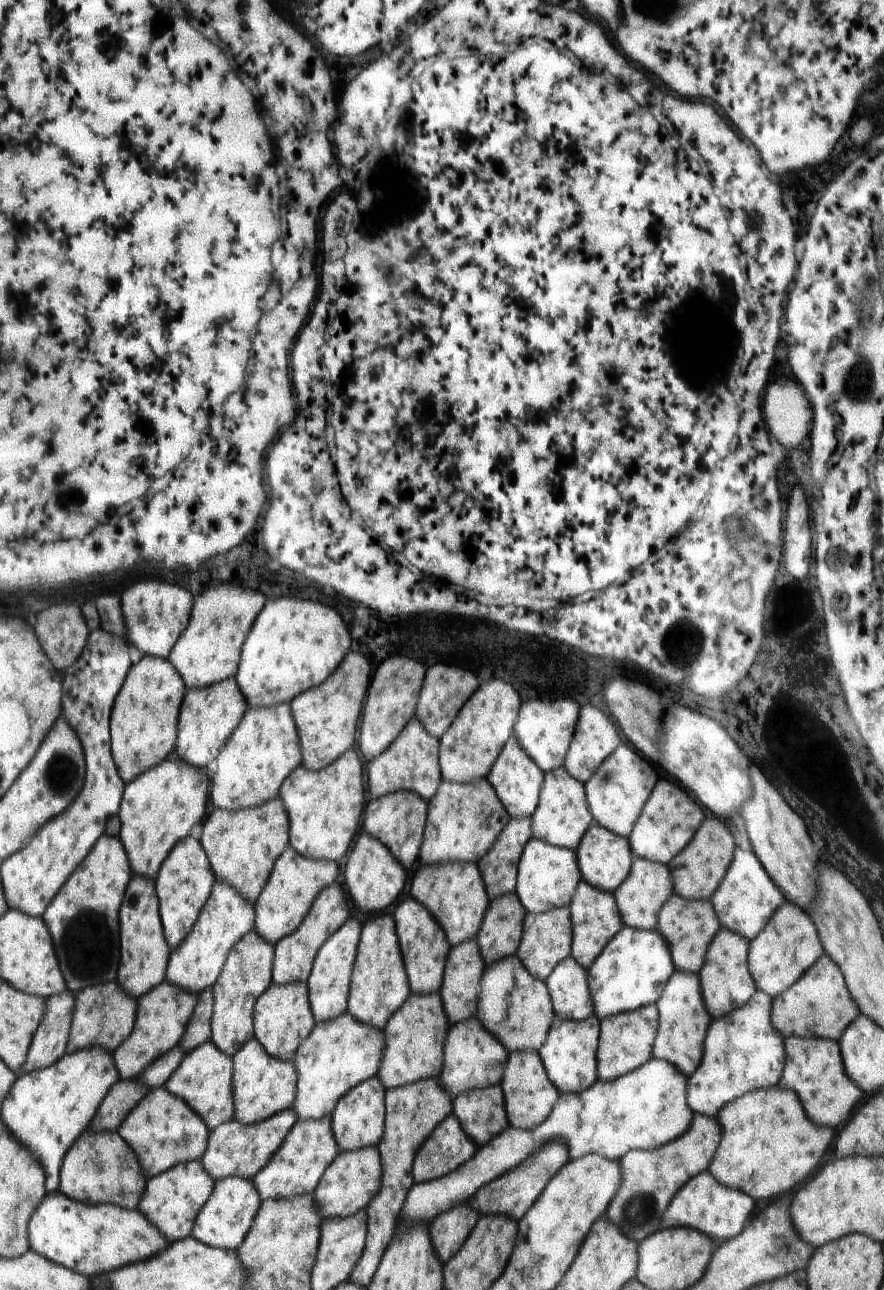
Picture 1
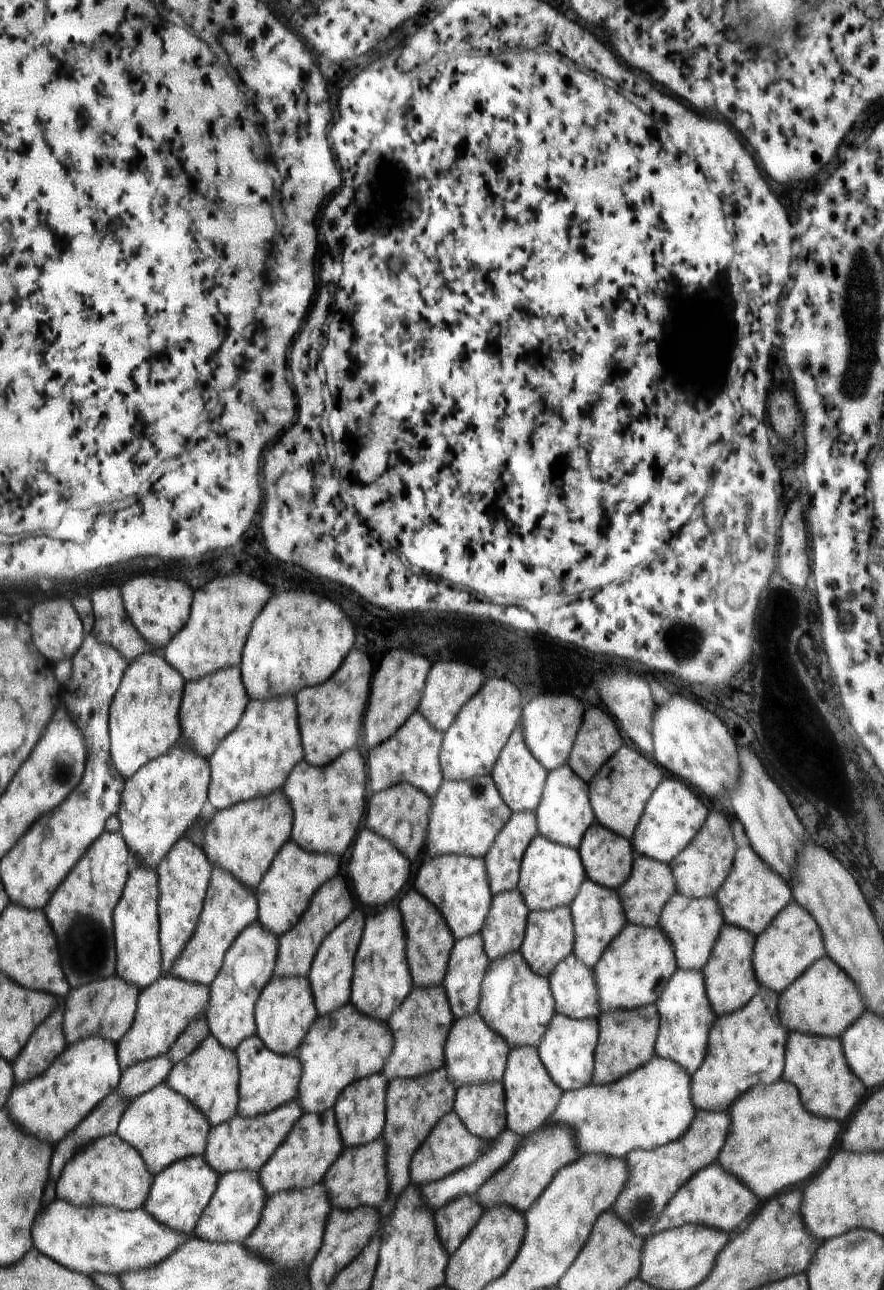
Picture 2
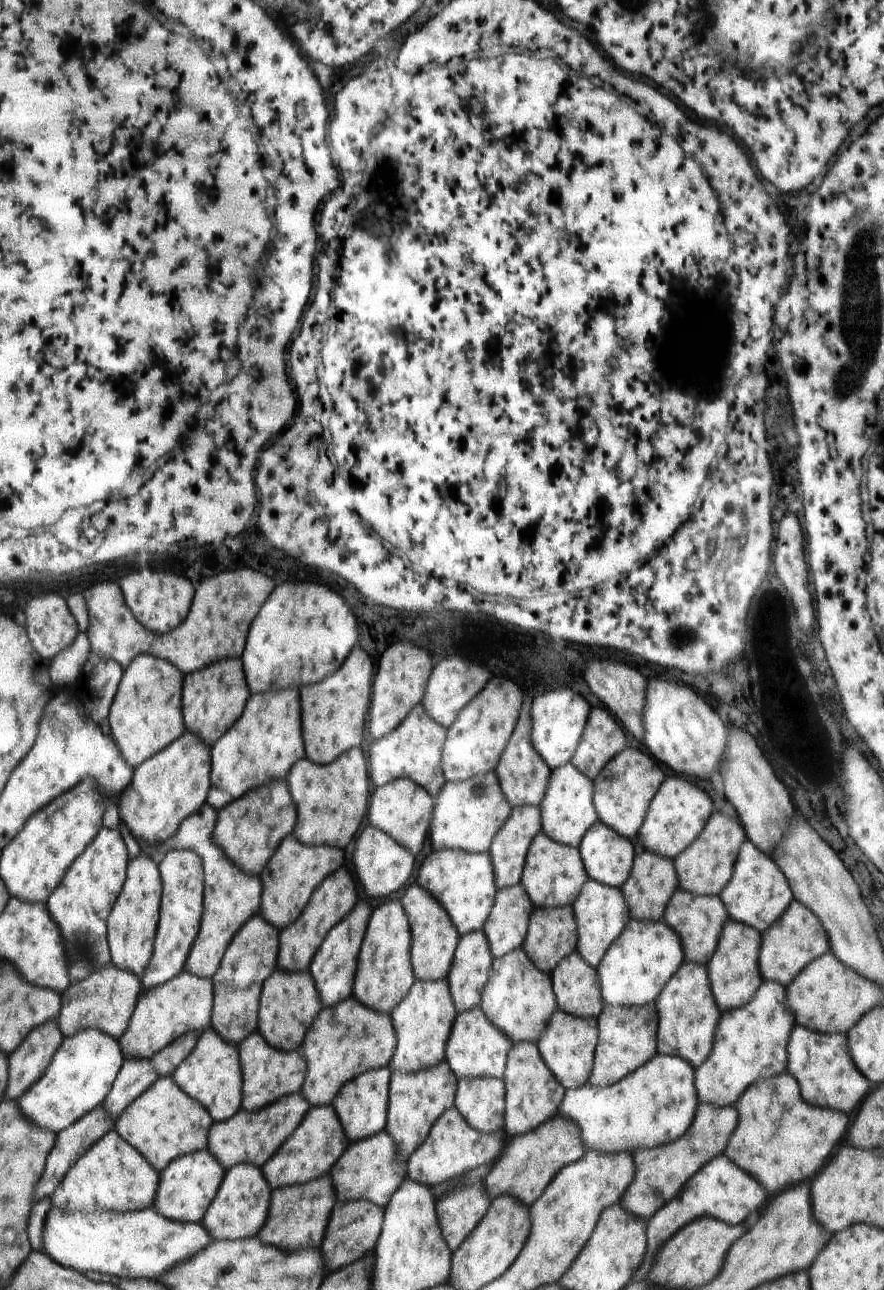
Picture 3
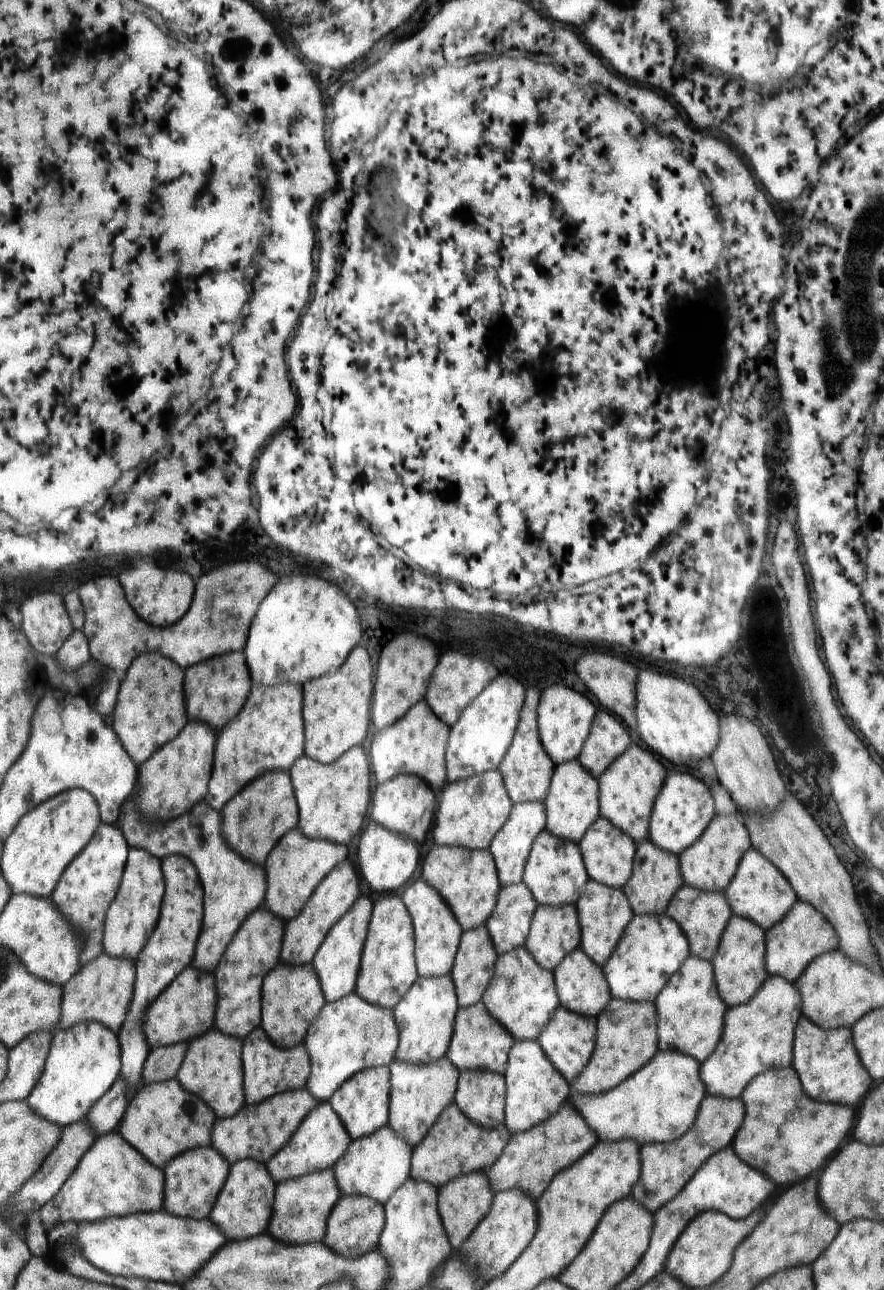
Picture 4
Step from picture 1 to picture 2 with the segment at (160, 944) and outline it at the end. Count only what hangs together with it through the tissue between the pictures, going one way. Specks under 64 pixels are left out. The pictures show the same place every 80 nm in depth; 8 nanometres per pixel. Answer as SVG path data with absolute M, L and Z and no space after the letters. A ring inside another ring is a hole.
M136 864L126 883L124 894L113 910L115 938L115 974L140 990L150 987L163 974L163 956L159 939L159 886L157 871Z

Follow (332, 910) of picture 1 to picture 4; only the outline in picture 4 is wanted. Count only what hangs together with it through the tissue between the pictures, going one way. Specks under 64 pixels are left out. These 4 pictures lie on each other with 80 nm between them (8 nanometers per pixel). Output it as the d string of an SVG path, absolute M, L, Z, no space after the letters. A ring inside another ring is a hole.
M345 860L345 862L342 862L334 870L330 871L328 876L324 878L324 882L313 892L312 898L305 904L301 914L284 924L284 946L281 948L282 963L298 966L312 963L328 931L358 900L358 896L360 896L360 882L358 882L354 866L350 863L348 860Z

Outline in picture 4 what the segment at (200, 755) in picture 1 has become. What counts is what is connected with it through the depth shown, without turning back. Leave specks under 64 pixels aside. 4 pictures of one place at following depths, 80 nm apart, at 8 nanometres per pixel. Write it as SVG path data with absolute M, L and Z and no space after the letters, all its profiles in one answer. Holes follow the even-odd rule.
M243 651L224 654L219 658L205 660L185 669L185 704L190 720L199 721L216 733L222 731L226 723L236 718L252 693L252 673Z

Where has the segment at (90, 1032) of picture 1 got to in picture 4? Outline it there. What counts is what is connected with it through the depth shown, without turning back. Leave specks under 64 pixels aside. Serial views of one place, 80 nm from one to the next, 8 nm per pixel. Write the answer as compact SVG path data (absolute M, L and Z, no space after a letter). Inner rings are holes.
M103 954L81 967L76 975L64 986L64 997L61 999L61 1020L56 1031L68 1030L78 1023L95 1021L119 1033L130 1016L132 1000L137 980L136 964L130 959L119 959Z

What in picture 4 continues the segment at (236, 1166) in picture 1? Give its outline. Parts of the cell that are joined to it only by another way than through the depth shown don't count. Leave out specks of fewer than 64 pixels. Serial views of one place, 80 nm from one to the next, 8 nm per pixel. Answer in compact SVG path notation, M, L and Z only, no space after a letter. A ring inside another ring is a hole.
M309 1089L284 1091L255 1105L245 1105L229 1119L217 1118L213 1128L213 1143L228 1163L238 1163L242 1159L252 1159L266 1164L290 1140L306 1115L317 1106L318 1101Z

